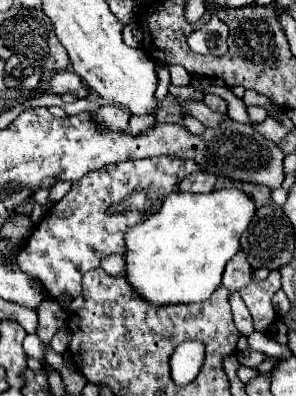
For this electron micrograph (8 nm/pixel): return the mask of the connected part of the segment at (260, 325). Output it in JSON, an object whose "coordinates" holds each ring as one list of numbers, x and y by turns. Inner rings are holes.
{"coordinates":[[280,270,270,272,268,278,262,282,252,280,244,290,240,290,244,304,252,314,254,328,262,334,268,334,268,330,276,324,276,310,272,306,272,296,278,290,280,290]]}

